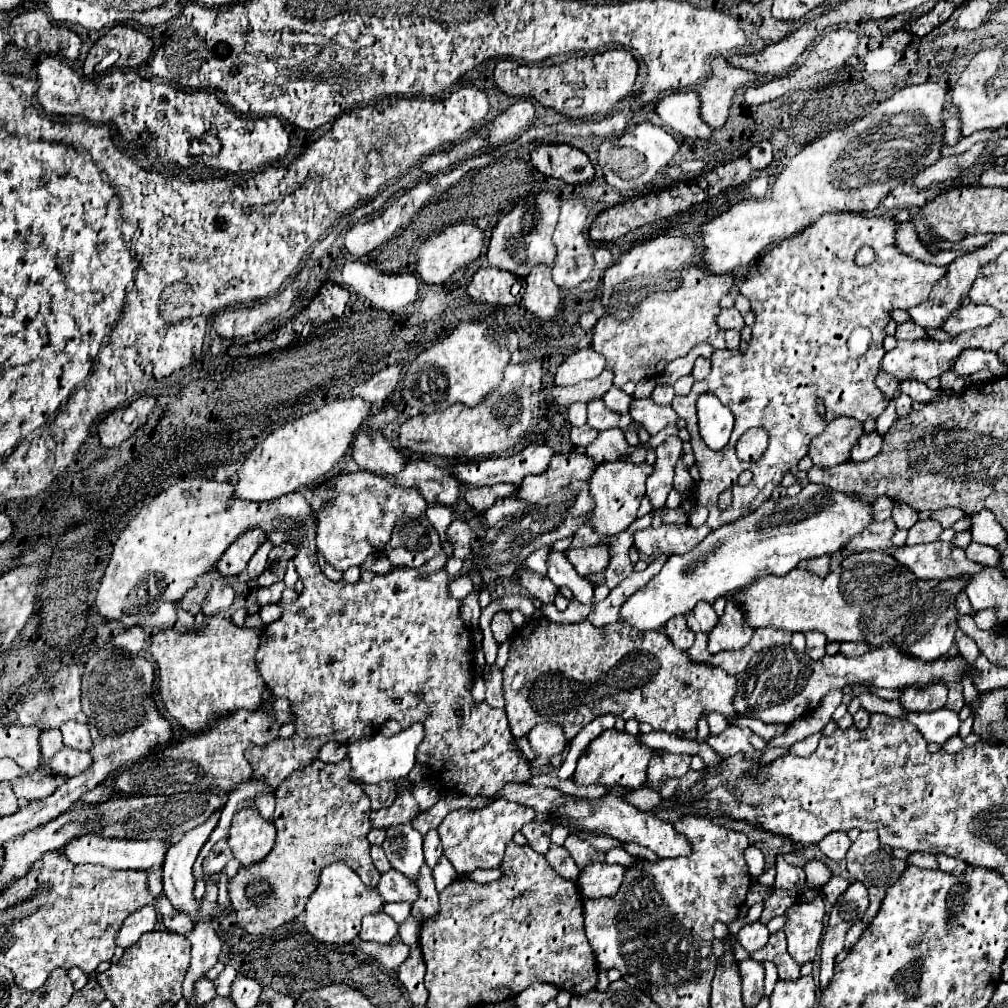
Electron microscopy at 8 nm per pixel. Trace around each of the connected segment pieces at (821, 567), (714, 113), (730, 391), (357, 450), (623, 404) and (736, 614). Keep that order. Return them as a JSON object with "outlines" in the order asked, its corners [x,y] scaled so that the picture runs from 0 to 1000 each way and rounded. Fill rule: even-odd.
{"outlines":[[[[813,552],[813,554],[805,554],[805,556],[793,558],[793,563],[799,563],[809,571],[818,573],[822,569],[822,558],[824,558],[824,552]]],[[[707,58],[705,75],[693,85],[695,117],[705,127],[719,123],[727,91],[743,81],[743,73],[735,67],[727,67],[719,58]]],[[[818,212],[809,222],[805,222],[797,232],[789,232],[785,236],[779,236],[769,246],[765,246],[751,264],[751,272],[745,272],[735,282],[735,292],[739,292],[745,298],[745,306],[751,312],[751,317],[745,325],[745,337],[741,349],[723,349],[721,345],[709,347],[705,353],[705,371],[689,379],[686,389],[682,393],[670,393],[668,395],[668,407],[680,417],[680,425],[686,431],[686,442],[689,448],[689,462],[693,468],[693,476],[689,484],[686,486],[686,492],[691,500],[699,502],[703,506],[701,522],[705,526],[713,524],[719,518],[727,518],[751,502],[755,502],[761,494],[765,494],[765,488],[769,482],[775,480],[775,474],[779,468],[783,468],[791,458],[801,452],[801,442],[807,433],[814,431],[822,417],[830,413],[842,413],[852,419],[858,419],[862,415],[870,417],[878,405],[882,403],[882,395],[870,387],[868,373],[872,369],[872,359],[878,351],[876,347],[876,335],[878,335],[878,323],[884,317],[882,308],[894,306],[902,308],[916,298],[920,298],[924,284],[939,270],[938,264],[928,262],[912,262],[906,260],[900,252],[890,248],[888,244],[890,234],[890,218],[882,214],[852,214],[852,212]],[[862,244],[868,248],[868,260],[864,264],[850,264],[848,252],[852,246]],[[846,325],[860,325],[864,329],[864,341],[862,347],[856,353],[846,355],[840,345],[840,335]],[[697,389],[709,391],[727,411],[729,411],[729,427],[725,433],[725,438],[715,446],[707,448],[697,442],[697,435],[693,435],[691,419],[689,419],[689,399],[691,393]],[[811,397],[818,399],[820,411],[814,415],[809,409]],[[747,423],[755,423],[763,431],[763,442],[759,450],[745,462],[733,462],[733,454],[727,448],[733,433],[741,429]],[[737,468],[745,468],[747,474],[741,482],[733,480],[733,472]],[[725,486],[725,502],[715,506],[711,502],[713,490]]],[[[378,429],[354,431],[348,440],[348,454],[358,466],[368,466],[370,470],[392,472],[400,466],[404,454],[394,446]]],[[[606,383],[606,387],[598,393],[598,399],[602,405],[606,405],[608,409],[624,409],[624,399],[626,399],[626,393],[622,393],[616,385],[612,383]]],[[[727,593],[721,595],[719,609],[713,613],[711,621],[703,627],[703,639],[701,645],[705,649],[717,647],[717,645],[733,645],[745,635],[747,623],[739,617],[737,605],[729,599]]]]}

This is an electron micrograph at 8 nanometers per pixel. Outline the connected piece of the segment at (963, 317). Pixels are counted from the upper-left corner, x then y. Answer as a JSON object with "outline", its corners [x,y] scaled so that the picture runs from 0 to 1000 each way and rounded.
{"outline":[[[959,302],[959,304],[951,304],[951,308],[947,308],[947,312],[943,312],[943,315],[939,315],[939,319],[936,319],[934,325],[939,331],[949,333],[953,329],[959,329],[959,327],[965,327],[971,323],[979,323],[989,313],[991,313],[991,310],[985,304]]]}

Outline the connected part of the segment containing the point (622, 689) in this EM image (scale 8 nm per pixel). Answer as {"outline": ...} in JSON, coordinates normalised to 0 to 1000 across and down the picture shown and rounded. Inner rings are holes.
{"outline":[[[527,613],[519,623],[509,625],[505,657],[499,665],[501,704],[511,732],[523,730],[527,722],[537,716],[549,716],[555,718],[561,724],[563,734],[566,734],[580,718],[598,708],[616,708],[620,714],[632,712],[634,716],[644,716],[648,724],[682,726],[691,720],[691,714],[697,708],[713,706],[717,710],[727,710],[729,683],[729,671],[680,653],[680,647],[672,645],[658,625],[648,625],[646,629],[638,629],[638,633],[630,633],[630,629],[622,629],[614,617],[592,623],[582,615],[553,619],[543,613]]]}

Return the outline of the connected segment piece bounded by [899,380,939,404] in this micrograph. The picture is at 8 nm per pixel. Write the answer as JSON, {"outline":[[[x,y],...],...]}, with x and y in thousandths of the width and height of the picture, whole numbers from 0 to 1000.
{"outline":[[[900,377],[900,379],[894,379],[892,383],[894,389],[902,391],[908,399],[924,399],[926,395],[932,393],[932,387],[922,387],[916,379],[908,379],[908,377]]]}

